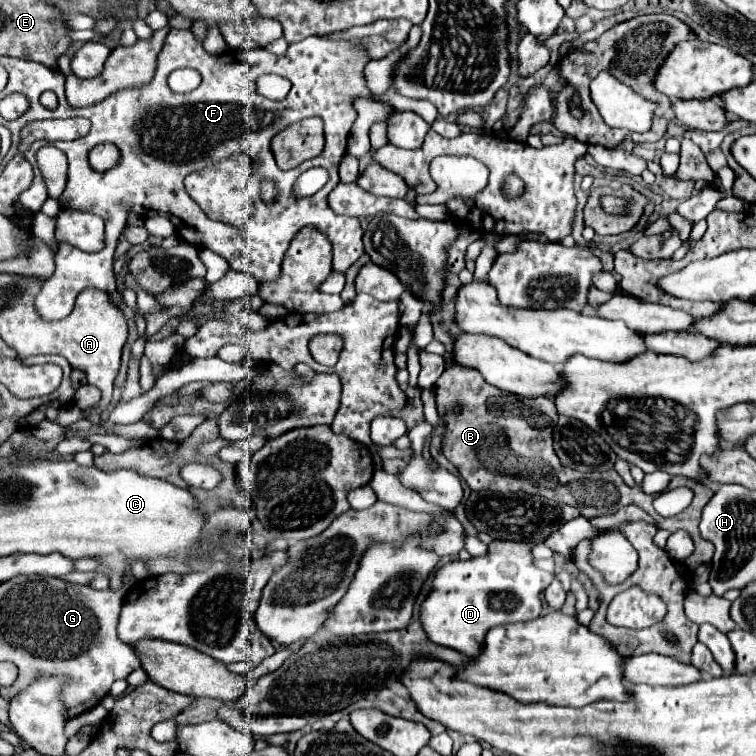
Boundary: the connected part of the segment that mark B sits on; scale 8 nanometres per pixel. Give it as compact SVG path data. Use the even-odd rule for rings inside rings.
M450 365L434 385L436 393L436 407L440 417L444 419L444 435L442 435L442 453L448 461L452 461L466 485L472 491L526 491L530 495L544 495L554 501L562 501L566 505L576 505L580 511L588 511L590 515L604 515L614 513L624 505L638 505L646 513L650 513L660 529L676 531L686 529L696 545L696 551L688 557L688 561L674 562L676 569L684 575L692 573L698 563L710 563L714 555L714 545L706 541L700 531L700 513L702 507L712 499L712 491L692 481L694 499L690 507L674 517L662 517L654 511L650 495L646 495L640 487L628 487L620 475L610 469L604 473L580 473L569 467L563 467L552 449L552 431L558 421L556 407L546 397L524 399L514 393L498 391L484 383L482 375L474 369L466 369L460 365ZM454 407L462 407L462 411L454 411Z

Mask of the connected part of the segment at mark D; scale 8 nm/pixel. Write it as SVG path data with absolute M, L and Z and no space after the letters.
M492 541L488 545L488 553L482 557L470 557L466 561L454 559L442 565L434 575L432 591L426 595L424 603L420 605L420 623L428 639L436 645L456 649L462 655L470 657L480 651L484 635L490 627L536 619L542 611L542 591L546 583L552 583L552 575L544 575L538 567L534 567L532 547L534 547L532 543Z

